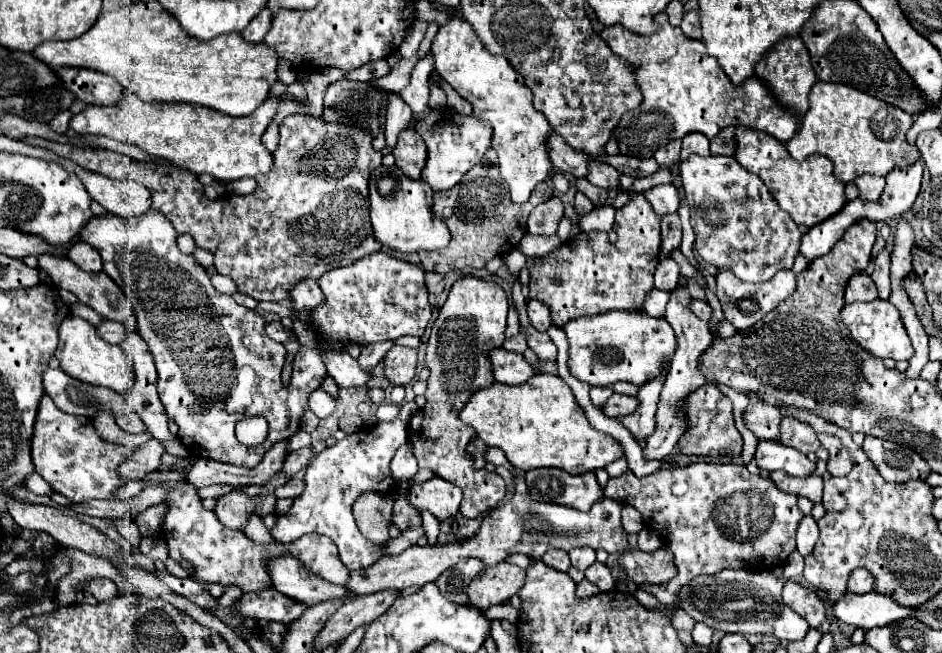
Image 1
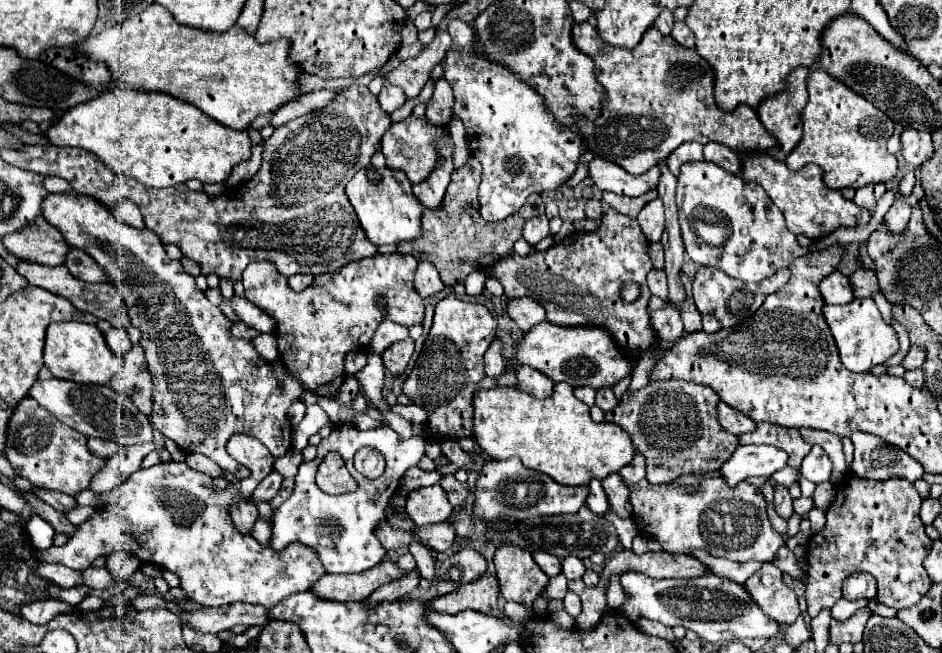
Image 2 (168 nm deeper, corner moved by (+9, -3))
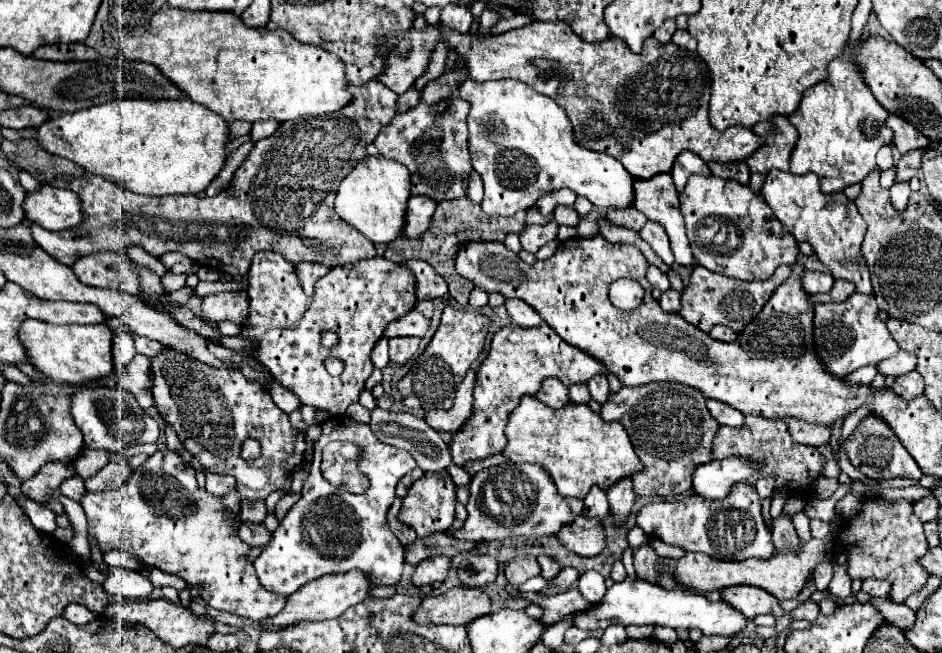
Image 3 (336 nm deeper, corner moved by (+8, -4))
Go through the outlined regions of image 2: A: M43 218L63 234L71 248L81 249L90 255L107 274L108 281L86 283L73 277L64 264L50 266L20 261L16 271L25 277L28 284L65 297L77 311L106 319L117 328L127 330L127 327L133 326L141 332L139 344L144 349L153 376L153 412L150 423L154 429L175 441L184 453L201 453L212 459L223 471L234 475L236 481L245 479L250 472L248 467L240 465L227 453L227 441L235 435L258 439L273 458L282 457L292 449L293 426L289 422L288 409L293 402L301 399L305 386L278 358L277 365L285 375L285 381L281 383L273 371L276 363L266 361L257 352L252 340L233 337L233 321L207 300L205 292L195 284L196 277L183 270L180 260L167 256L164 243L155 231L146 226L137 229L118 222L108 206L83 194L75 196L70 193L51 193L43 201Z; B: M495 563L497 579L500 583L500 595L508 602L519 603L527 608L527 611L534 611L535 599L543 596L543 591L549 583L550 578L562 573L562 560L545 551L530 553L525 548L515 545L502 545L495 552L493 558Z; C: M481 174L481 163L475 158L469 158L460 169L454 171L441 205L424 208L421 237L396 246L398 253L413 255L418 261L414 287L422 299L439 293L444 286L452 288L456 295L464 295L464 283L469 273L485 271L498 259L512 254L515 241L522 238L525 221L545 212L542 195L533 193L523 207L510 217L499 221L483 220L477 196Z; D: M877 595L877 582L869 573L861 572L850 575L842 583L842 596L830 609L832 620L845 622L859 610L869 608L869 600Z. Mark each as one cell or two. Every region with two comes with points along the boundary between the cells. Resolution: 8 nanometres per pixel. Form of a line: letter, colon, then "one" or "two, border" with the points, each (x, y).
A: two, border (108, 281), (117, 289), (124, 301), (131, 325)
B: two, border (532, 553), (534, 562), (550, 577)
C: two, border (418, 262), (421, 259), (427, 260), (436, 269), (444, 285)
D: two, border (841, 596), (849, 600), (861, 598), (868, 600)

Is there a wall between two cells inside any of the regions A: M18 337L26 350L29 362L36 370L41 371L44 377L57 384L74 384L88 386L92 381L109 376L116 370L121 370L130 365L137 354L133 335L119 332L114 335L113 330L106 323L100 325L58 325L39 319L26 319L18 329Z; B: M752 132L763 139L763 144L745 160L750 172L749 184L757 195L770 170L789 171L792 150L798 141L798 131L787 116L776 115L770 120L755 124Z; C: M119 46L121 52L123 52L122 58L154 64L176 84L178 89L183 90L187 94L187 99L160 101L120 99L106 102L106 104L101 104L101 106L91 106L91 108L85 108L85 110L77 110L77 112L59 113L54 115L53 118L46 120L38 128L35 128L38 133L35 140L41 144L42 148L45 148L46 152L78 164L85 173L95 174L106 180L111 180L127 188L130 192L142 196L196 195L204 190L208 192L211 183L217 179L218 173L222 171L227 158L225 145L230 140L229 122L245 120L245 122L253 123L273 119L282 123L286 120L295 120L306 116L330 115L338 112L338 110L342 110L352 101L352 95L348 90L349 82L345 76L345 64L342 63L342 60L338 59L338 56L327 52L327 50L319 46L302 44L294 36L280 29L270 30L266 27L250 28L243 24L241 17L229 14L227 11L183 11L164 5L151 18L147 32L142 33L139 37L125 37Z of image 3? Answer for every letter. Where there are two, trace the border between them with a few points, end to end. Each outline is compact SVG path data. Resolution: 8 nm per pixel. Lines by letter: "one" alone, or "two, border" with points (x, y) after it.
A: two, border (115, 335), (112, 339), (112, 360), (113, 366), (116, 369)
B: one
C: two, border (187, 99), (204, 105), (217, 113), (227, 123)

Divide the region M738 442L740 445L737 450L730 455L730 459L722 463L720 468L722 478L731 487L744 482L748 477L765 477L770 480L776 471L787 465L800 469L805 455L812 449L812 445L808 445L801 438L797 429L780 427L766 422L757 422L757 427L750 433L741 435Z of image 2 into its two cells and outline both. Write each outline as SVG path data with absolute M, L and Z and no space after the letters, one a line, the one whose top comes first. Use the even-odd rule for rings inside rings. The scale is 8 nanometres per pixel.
M757 422L757 427L750 433L745 433L738 438L741 445L765 444L778 447L788 456L788 465L801 468L805 455L812 449L801 438L799 431L794 428L780 427L774 423Z
M740 444L733 455L730 455L730 459L725 460L725 463L722 463L720 474L722 478L724 478L728 483L728 485L735 487L737 484L742 483L748 479L748 477L765 477L770 480L772 478L771 476L776 471L787 467L787 465L787 454L778 447L765 444Z

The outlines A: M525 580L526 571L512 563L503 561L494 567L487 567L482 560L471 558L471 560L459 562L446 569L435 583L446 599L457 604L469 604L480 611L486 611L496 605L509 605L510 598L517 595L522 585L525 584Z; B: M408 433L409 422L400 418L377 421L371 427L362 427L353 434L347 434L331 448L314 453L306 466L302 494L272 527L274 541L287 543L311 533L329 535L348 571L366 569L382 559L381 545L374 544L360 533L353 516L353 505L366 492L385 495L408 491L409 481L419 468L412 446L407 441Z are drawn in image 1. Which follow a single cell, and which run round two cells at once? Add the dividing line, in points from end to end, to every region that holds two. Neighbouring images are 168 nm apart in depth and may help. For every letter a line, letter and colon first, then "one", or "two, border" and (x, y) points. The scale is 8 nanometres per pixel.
A: two, border (486, 567), (467, 585), (465, 594), (468, 603)
B: two, border (406, 440), (393, 453), (389, 463), (396, 491)

